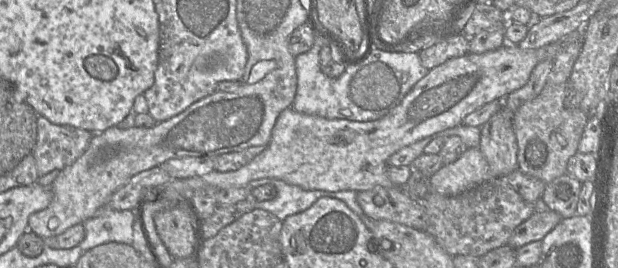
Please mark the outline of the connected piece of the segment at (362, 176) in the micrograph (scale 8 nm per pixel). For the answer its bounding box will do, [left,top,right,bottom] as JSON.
[146,41,562,205]

